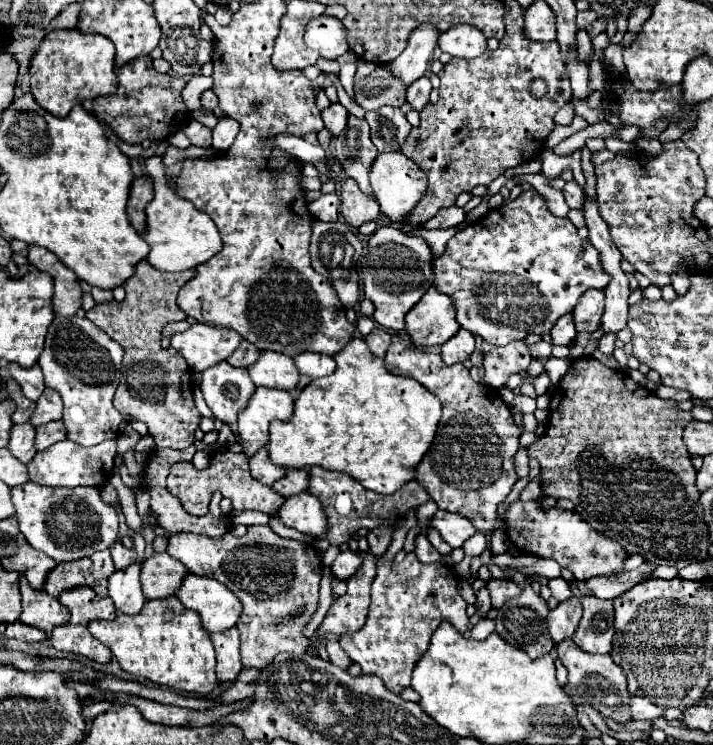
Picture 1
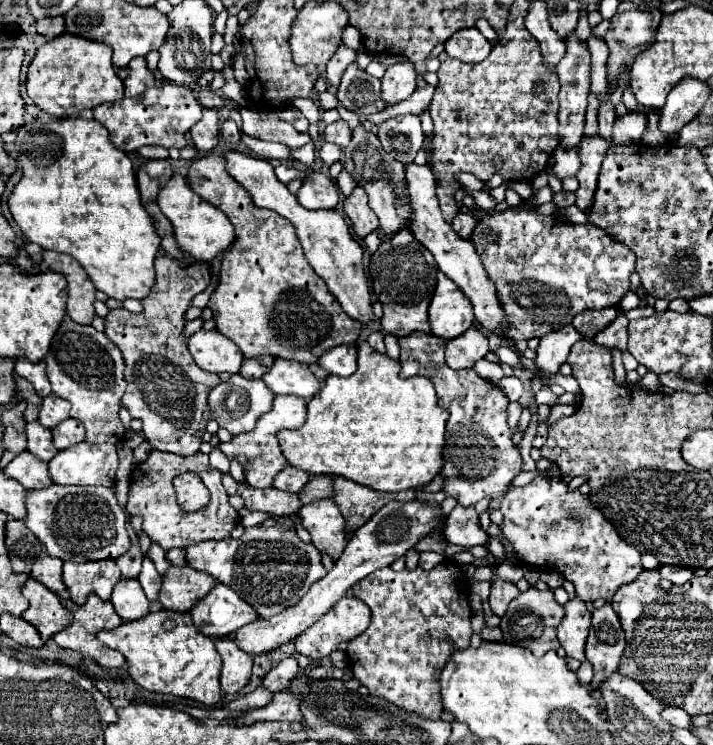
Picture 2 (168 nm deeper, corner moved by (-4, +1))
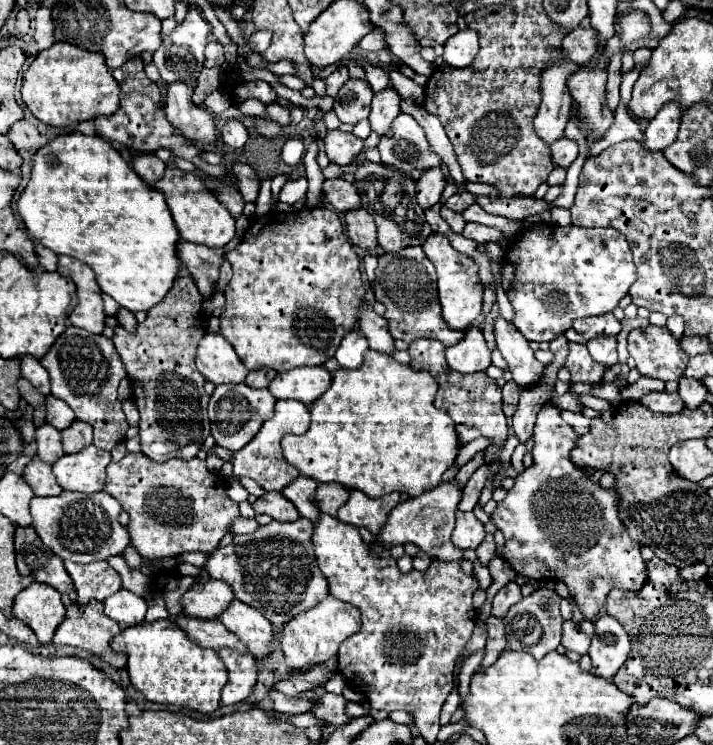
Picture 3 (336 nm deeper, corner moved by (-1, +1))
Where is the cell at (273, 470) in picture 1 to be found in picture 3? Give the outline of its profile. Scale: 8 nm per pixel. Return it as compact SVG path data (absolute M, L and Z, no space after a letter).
M300 476L296 478L288 488L284 488L284 496L298 508L300 516L308 518L312 522L312 526L316 526L318 518L320 518L320 510L316 506L316 482L312 478L306 478L306 476Z

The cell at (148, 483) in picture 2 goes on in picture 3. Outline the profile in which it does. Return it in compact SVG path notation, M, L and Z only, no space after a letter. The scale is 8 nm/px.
M126 454L120 462L110 462L108 468L106 468L106 486L104 486L104 492L106 494L112 494L112 498L116 498L120 504L122 504L122 510L128 512L130 520L126 524L128 528L128 534L130 534L130 546L136 548L136 552L144 558L144 560L158 560L158 558L166 558L166 556L178 556L178 554L186 554L186 552L212 552L218 548L218 542L224 538L224 534L228 532L228 524L238 518L238 506L228 498L226 494L226 486L222 486L222 480L216 472L210 472L206 468L206 462L200 460L200 458L192 458L192 460L168 460L168 462L162 462L162 464L156 464L152 462L150 458L146 458L144 454Z

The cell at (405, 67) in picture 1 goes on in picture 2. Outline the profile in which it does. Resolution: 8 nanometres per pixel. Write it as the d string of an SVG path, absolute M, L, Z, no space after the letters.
M403 60L403 62L387 66L385 76L381 78L383 100L391 106L391 104L397 104L397 102L409 98L417 88L415 80L417 80L417 70L415 70L413 62Z

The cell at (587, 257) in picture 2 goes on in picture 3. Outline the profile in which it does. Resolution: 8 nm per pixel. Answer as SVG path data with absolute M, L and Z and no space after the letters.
M542 224L524 230L524 234L508 248L502 260L502 286L506 296L514 306L514 324L534 342L550 342L562 336L576 318L600 316L612 312L618 302L628 294L628 288L634 284L636 268L632 262L632 252L626 238L614 228L580 228L580 226L556 226Z

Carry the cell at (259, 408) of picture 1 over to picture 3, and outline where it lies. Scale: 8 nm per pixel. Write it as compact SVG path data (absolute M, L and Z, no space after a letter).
M278 400L274 416L268 422L264 422L256 438L252 438L252 442L248 442L248 446L244 446L242 450L232 452L234 454L234 462L232 462L234 474L256 480L266 492L282 492L284 486L292 484L300 476L300 472L286 462L282 448L280 448L280 440L286 434L304 434L308 426L310 426L310 412L302 402Z

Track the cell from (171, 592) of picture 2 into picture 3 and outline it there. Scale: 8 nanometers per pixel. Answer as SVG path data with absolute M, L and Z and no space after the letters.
M208 580L206 584L194 584L182 598L184 614L194 618L220 618L220 614L232 604L234 594L226 582Z

